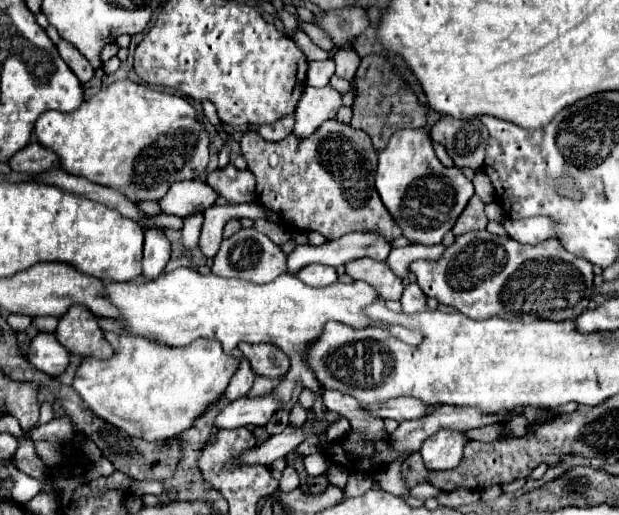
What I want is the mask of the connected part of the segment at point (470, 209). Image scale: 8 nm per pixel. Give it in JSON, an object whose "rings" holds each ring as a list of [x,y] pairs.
{"rings":[[[474,195],[470,199],[470,203],[466,205],[466,209],[462,211],[462,215],[458,217],[452,233],[464,235],[468,231],[482,231],[482,229],[486,229],[486,225],[488,225],[488,219],[484,215],[484,203],[480,201],[478,195]]]}

